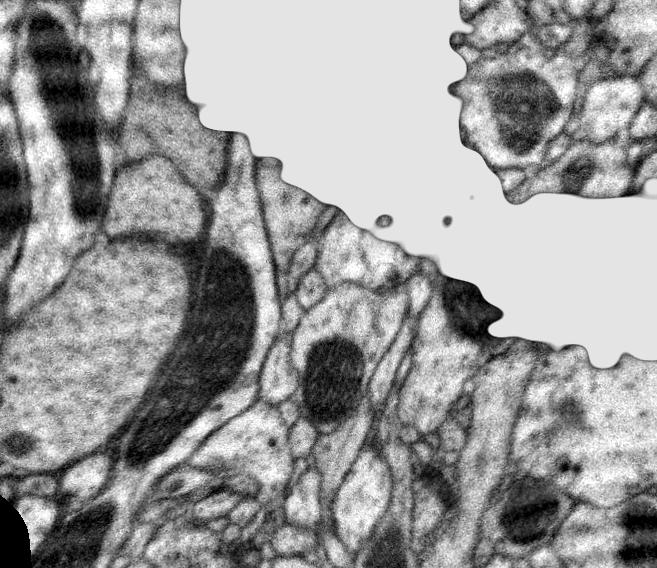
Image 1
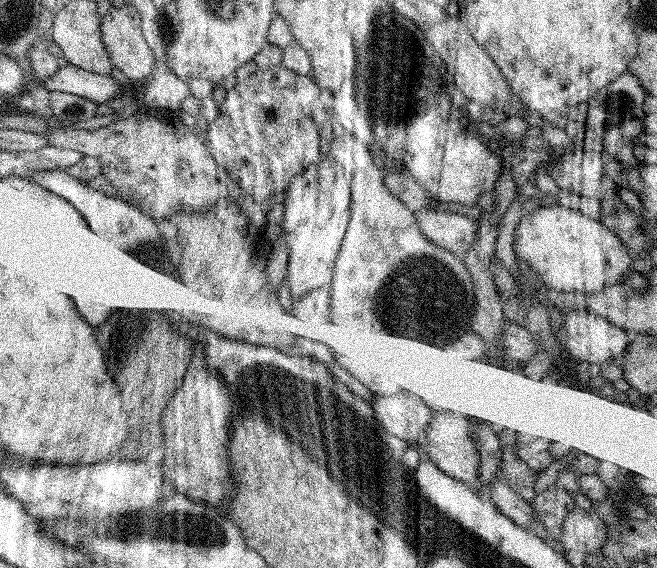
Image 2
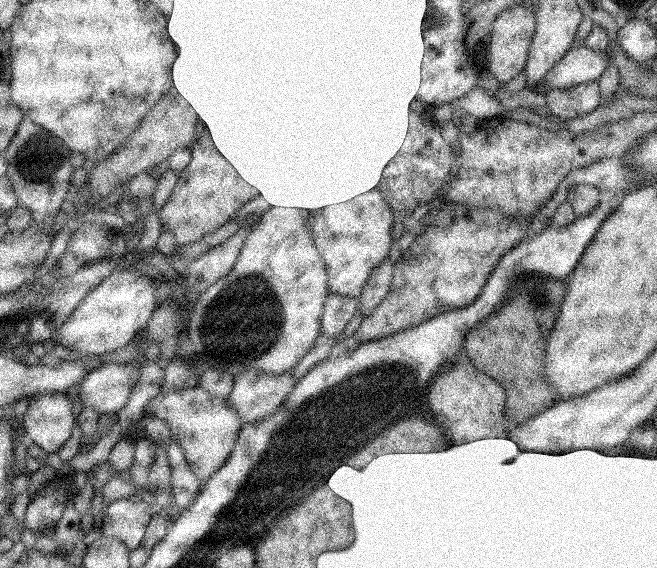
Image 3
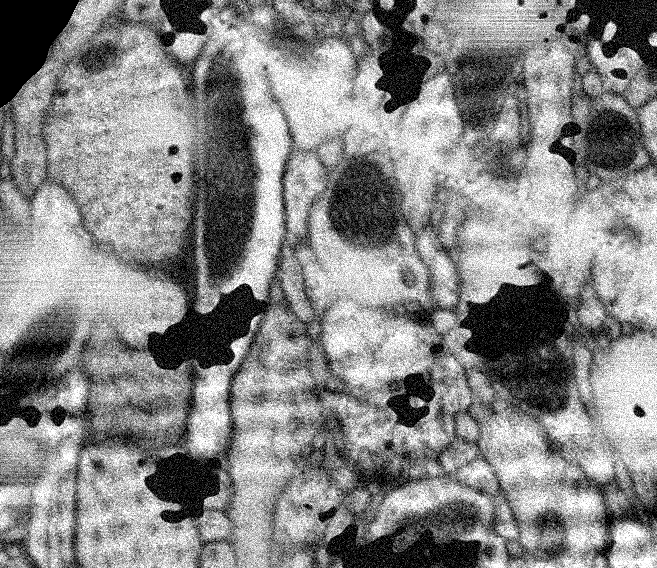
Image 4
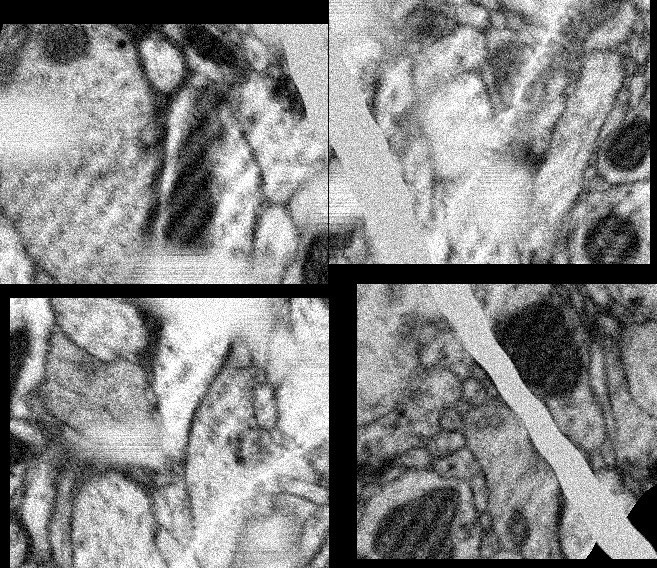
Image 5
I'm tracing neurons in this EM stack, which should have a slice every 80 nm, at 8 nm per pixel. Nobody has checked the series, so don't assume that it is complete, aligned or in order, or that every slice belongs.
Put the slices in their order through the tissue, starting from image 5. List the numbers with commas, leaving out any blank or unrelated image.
5, 4, 1, 3, 2

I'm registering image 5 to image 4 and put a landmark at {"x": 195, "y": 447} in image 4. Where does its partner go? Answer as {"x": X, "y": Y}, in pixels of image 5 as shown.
{"x": 163, "y": 468}

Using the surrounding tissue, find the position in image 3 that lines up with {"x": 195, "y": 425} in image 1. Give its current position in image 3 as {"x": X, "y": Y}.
{"x": 244, "y": 475}

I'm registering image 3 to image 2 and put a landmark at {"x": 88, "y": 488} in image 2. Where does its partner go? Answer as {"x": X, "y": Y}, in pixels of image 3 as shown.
{"x": 560, "y": 432}

